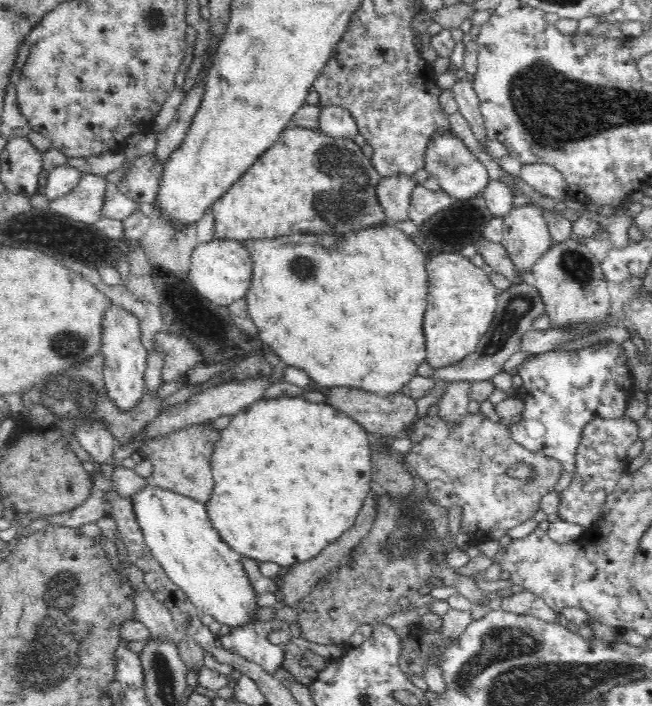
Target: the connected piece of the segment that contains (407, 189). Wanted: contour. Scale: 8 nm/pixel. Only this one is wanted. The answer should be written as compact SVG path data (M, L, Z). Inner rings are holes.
M404 175L381 180L378 183L376 197L380 209L386 215L386 222L395 224L410 220L411 192L416 184L412 177L404 177Z

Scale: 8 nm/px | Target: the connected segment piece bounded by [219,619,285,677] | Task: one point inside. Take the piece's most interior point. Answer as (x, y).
(250, 641)

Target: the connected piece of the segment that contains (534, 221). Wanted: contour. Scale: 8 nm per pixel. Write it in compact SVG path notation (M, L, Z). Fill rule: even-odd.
M529 203L518 208L512 208L506 216L503 216L504 230L501 243L512 259L516 277L522 279L518 285L533 284L532 268L552 248L553 240L548 228L549 222L545 220L547 212L542 206L534 206L534 204Z

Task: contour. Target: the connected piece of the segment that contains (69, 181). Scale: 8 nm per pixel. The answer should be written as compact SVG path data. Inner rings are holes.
M62 166L45 173L41 192L51 201L74 190L85 178L85 173L74 166Z

